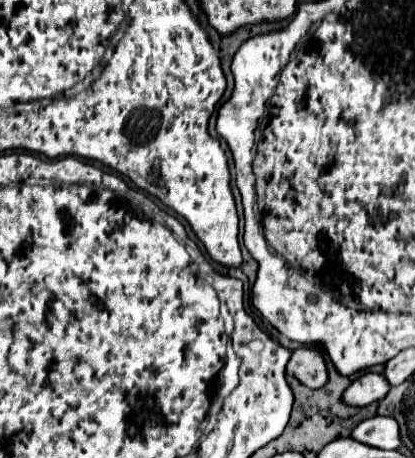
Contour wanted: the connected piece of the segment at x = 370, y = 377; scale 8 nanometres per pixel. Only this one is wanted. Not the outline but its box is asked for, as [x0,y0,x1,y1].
[343,373,391,407]

